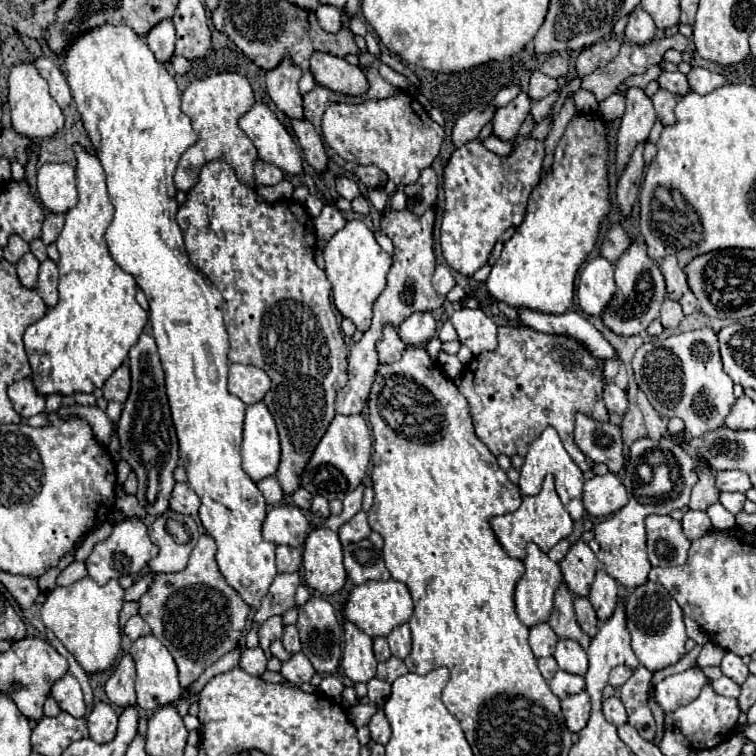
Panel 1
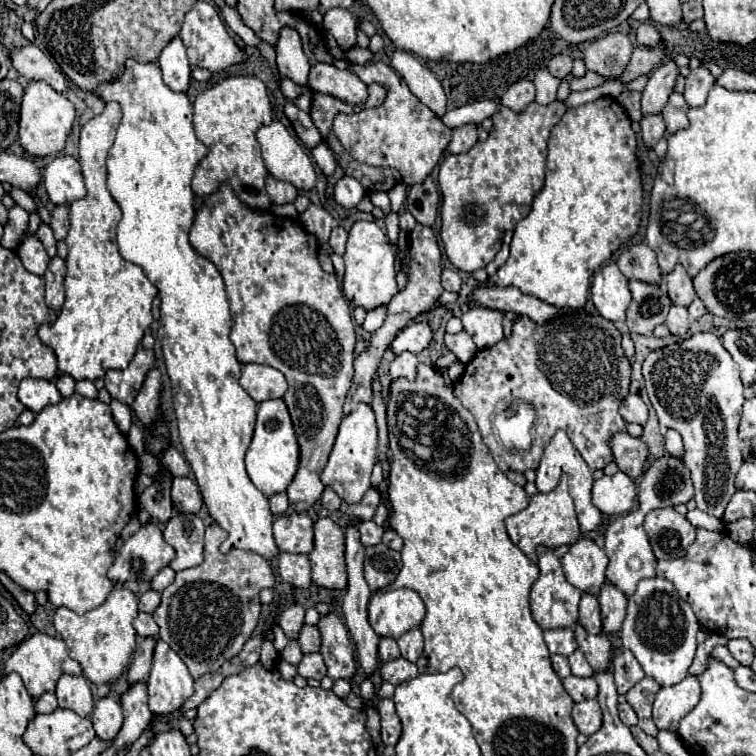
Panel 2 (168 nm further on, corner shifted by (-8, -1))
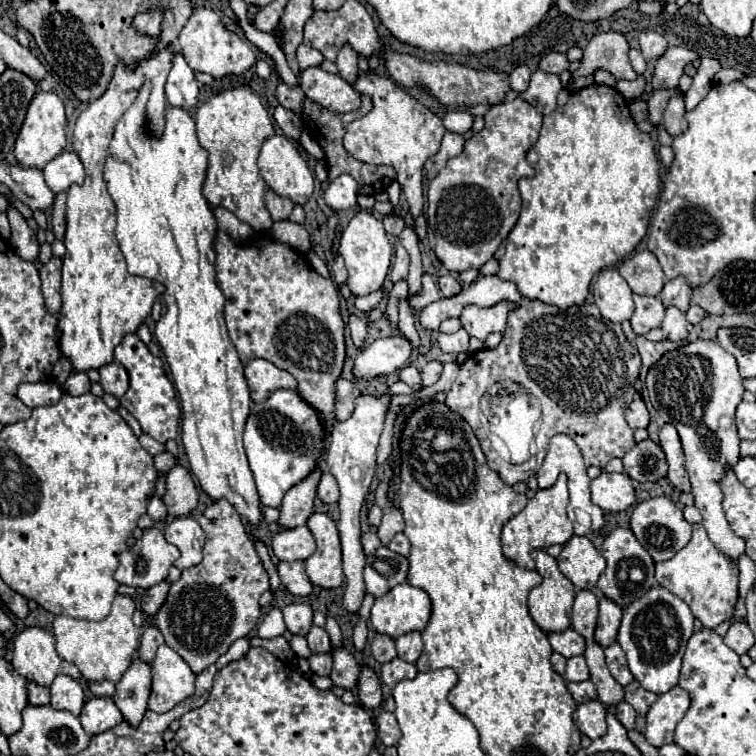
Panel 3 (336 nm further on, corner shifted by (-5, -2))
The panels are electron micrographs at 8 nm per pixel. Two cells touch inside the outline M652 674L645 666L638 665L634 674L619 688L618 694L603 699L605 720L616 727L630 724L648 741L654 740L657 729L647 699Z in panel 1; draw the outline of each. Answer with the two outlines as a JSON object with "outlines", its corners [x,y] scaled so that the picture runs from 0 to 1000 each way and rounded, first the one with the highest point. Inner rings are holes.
{"outlines":[[[[844,880],[839,892],[825,902],[817,914],[820,927],[829,942],[829,958],[841,963],[844,971],[857,980],[865,979],[869,964],[856,925],[857,905],[862,892],[853,881]]],[[[817,918],[798,925],[798,944],[800,952],[815,962],[829,958],[829,942]]]]}

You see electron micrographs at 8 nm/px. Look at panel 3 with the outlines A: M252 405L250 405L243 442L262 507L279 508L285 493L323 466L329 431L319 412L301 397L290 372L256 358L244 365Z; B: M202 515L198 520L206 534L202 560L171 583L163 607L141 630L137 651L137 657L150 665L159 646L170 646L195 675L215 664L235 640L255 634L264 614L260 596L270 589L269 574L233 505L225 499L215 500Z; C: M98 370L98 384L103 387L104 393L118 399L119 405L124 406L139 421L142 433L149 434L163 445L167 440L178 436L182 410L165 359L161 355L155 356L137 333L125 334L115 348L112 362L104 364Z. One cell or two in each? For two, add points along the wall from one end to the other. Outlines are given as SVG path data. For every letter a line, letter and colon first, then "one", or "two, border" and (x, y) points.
A: two, border (295, 390), (277, 389), (263, 401), (252, 403)
B: two, border (150, 623), (162, 633), (164, 644)
C: two, border (112, 361), (119, 364), (128, 376), (128, 387), (120, 399)

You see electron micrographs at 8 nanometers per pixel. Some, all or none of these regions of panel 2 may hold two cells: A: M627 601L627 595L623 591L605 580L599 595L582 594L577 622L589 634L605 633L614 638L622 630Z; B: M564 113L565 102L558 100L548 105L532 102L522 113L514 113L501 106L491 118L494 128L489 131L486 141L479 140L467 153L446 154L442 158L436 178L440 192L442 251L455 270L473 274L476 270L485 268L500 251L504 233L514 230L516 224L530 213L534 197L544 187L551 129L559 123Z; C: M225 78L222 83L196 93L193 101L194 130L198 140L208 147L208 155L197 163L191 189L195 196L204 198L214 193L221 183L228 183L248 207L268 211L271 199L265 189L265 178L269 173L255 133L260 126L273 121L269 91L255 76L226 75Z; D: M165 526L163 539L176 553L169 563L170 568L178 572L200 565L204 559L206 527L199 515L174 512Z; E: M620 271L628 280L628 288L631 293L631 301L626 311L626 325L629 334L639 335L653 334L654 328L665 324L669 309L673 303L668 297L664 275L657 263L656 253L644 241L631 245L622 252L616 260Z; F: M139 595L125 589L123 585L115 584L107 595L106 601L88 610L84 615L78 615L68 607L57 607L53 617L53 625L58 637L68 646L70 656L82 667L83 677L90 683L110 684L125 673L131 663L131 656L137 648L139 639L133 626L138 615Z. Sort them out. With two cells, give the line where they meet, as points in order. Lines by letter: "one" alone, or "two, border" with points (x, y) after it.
A: two, border (597, 596), (601, 626), (604, 632)
B: one
C: one
D: one
E: two, border (629, 280), (637, 279), (662, 283)
F: one

